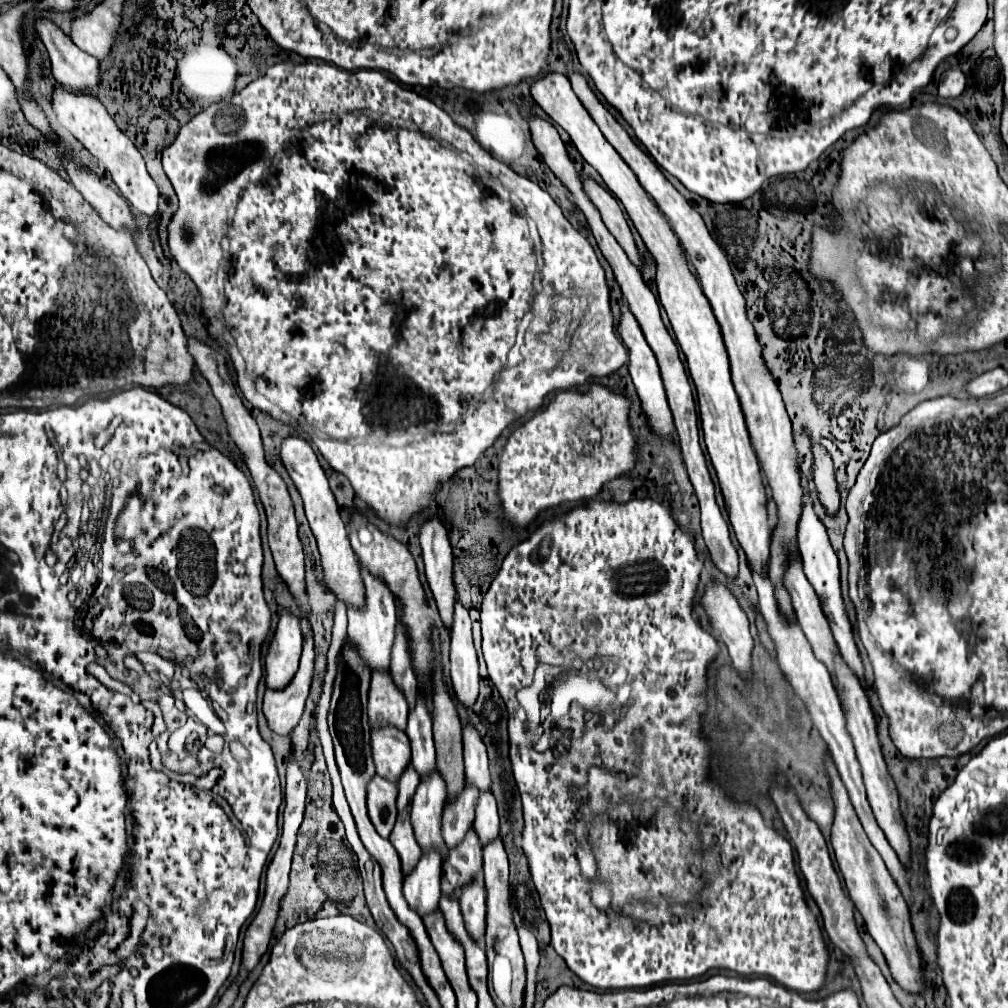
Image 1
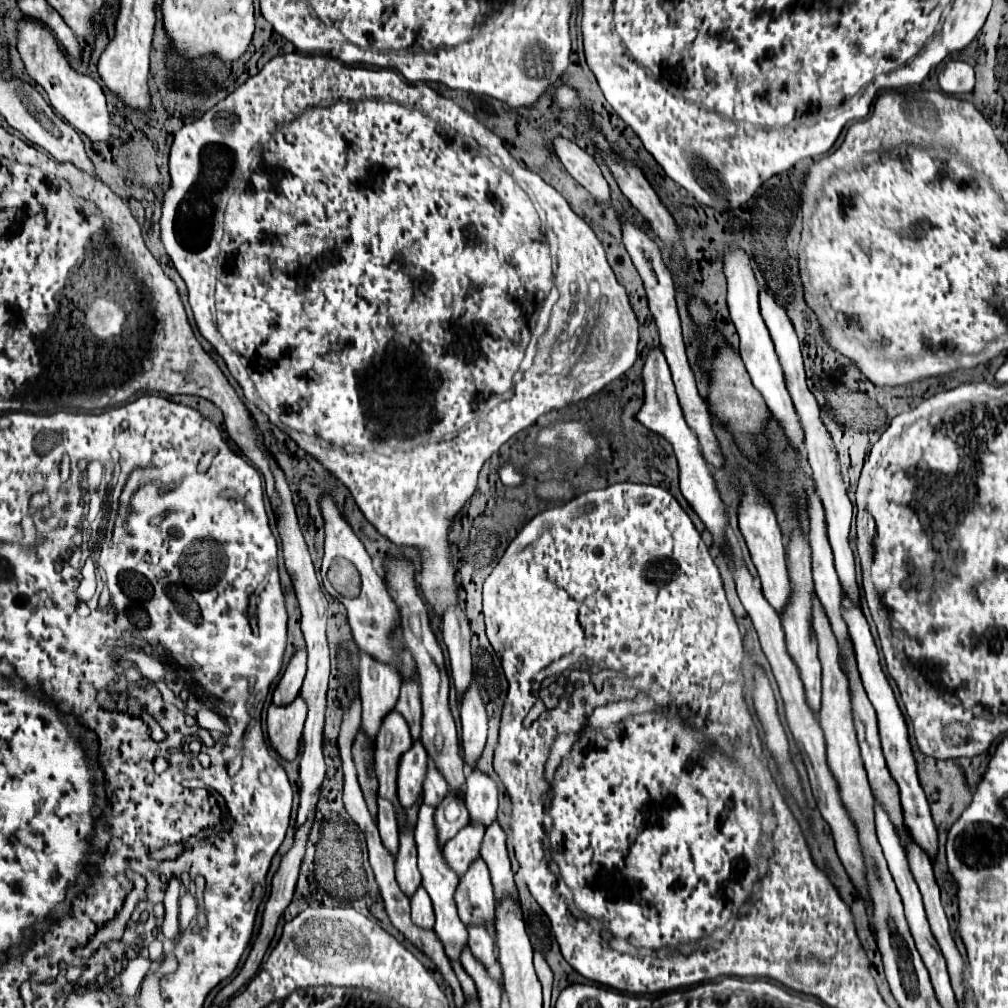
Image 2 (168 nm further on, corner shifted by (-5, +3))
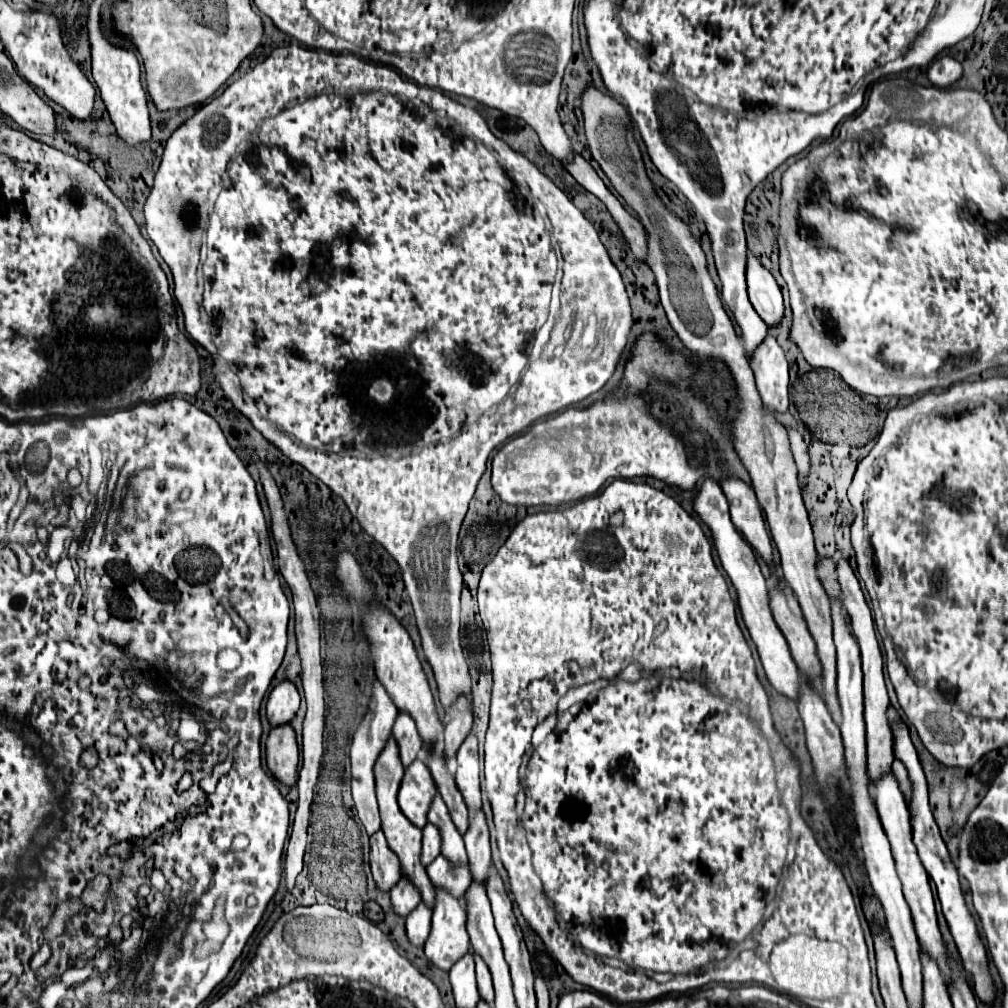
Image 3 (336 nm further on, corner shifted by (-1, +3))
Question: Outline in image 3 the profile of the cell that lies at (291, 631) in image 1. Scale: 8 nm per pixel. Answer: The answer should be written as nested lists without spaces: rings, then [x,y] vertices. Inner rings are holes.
[[[289,681],[279,683],[271,691],[269,701],[267,701],[267,719],[269,719],[271,727],[291,723],[297,709],[299,709],[299,693],[297,693],[295,685]]]

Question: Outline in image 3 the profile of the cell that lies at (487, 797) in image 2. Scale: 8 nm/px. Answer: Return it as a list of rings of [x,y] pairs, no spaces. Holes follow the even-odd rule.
[[[483,811],[469,815],[469,829],[463,835],[463,839],[469,855],[471,877],[473,881],[485,885],[485,875],[489,875],[491,867],[491,847],[489,847],[489,829]]]

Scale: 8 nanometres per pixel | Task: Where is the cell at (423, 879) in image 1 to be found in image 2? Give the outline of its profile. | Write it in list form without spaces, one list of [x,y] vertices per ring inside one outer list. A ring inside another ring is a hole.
[[[419,887],[411,895],[411,917],[413,917],[413,923],[417,923],[423,929],[431,929],[433,923],[435,923],[431,899],[429,899],[429,895],[423,887]]]

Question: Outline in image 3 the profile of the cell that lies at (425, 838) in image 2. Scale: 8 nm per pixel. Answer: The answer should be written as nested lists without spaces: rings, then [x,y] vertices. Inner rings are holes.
[[[437,889],[433,927],[425,943],[425,955],[437,969],[449,971],[467,951],[469,935],[465,931],[465,909],[447,891]]]

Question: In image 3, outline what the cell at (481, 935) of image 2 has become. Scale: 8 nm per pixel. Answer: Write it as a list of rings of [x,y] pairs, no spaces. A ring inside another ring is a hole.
[[[475,955],[475,963],[477,963],[477,989],[481,999],[485,999],[485,1003],[493,1005],[493,983],[491,983],[491,973],[485,965],[485,961]]]

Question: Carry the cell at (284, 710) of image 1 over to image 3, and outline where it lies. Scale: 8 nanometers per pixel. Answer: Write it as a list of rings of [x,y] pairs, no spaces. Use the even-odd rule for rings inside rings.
[[[291,725],[271,729],[267,739],[267,767],[285,787],[293,787],[297,783],[297,741]]]

